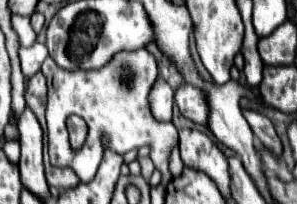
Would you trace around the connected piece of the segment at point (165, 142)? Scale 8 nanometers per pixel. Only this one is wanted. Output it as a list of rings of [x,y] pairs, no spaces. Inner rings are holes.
[[[146,48],[132,50],[132,52],[118,52],[118,56],[114,56],[114,60],[110,60],[110,64],[106,68],[100,68],[100,70],[94,70],[94,72],[62,72],[62,68],[58,68],[54,64],[54,60],[48,58],[42,64],[42,74],[48,78],[48,104],[46,104],[48,154],[50,154],[50,162],[54,166],[70,166],[76,172],[76,176],[80,178],[80,182],[90,182],[96,176],[96,168],[102,162],[102,154],[104,154],[102,136],[108,136],[110,148],[118,154],[126,154],[134,148],[138,150],[142,146],[150,146],[150,158],[152,158],[154,166],[162,172],[162,188],[166,188],[166,184],[172,180],[168,160],[170,160],[172,148],[178,144],[178,130],[174,128],[172,122],[154,120],[154,116],[148,108],[148,92],[150,92],[152,84],[156,82],[158,68],[156,68],[154,56]],[[72,114],[84,118],[84,122],[88,126],[88,138],[86,138],[86,142],[80,150],[72,150],[70,144],[68,144],[66,118],[72,116]]]

